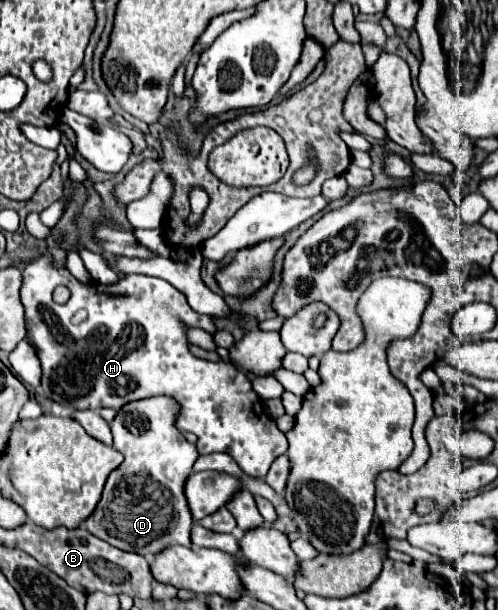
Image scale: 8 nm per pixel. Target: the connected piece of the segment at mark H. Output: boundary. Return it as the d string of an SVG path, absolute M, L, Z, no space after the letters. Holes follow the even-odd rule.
M39 256L23 270L21 302L25 308L27 342L35 348L43 368L41 386L45 394L61 402L61 406L71 406L75 410L95 410L103 406L121 408L131 400L167 394L181 404L177 426L183 432L197 434L199 454L227 452L243 472L265 478L273 460L287 452L287 438L275 426L275 420L265 414L261 398L251 388L251 380L235 372L231 364L209 362L191 352L187 328L205 328L205 332L215 334L217 326L213 316L197 314L189 306L187 296L167 280L139 274L121 276L117 284L109 286L99 282L83 284L67 268L53 268L49 256ZM57 286L67 286L71 290L69 302L57 304L53 300L53 290Z

